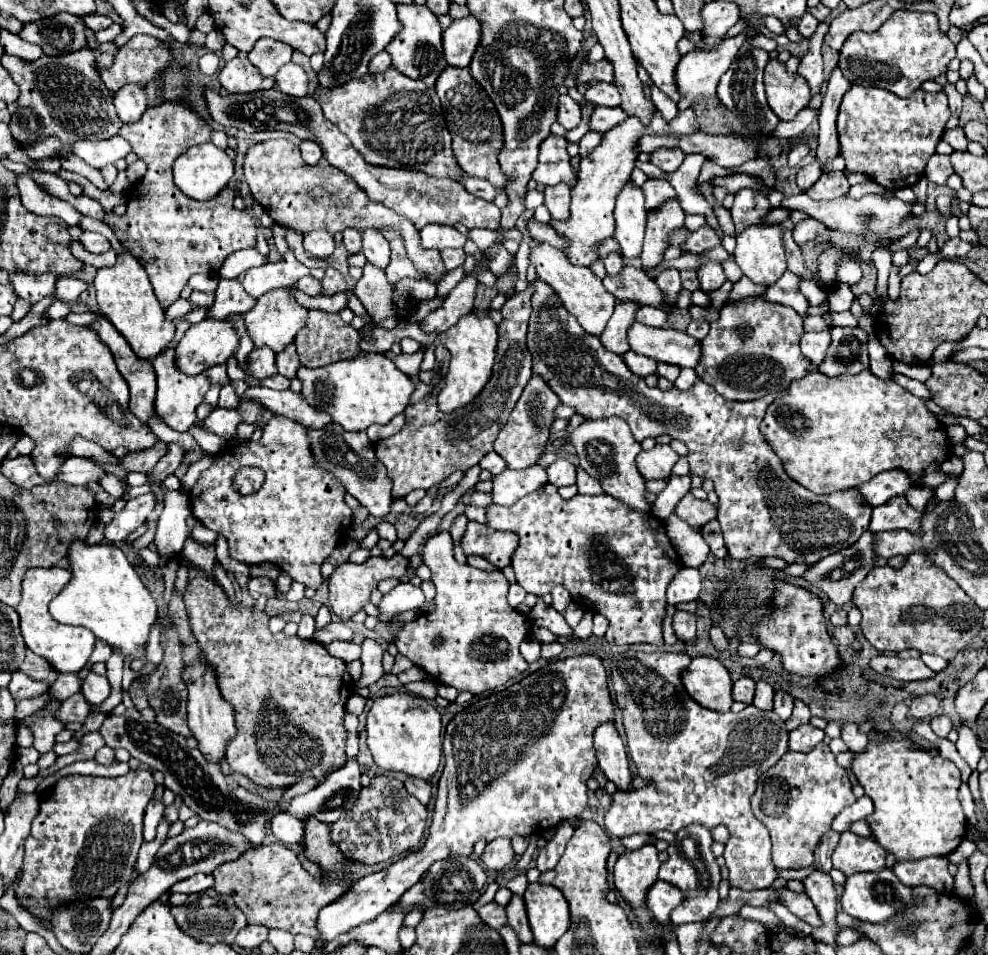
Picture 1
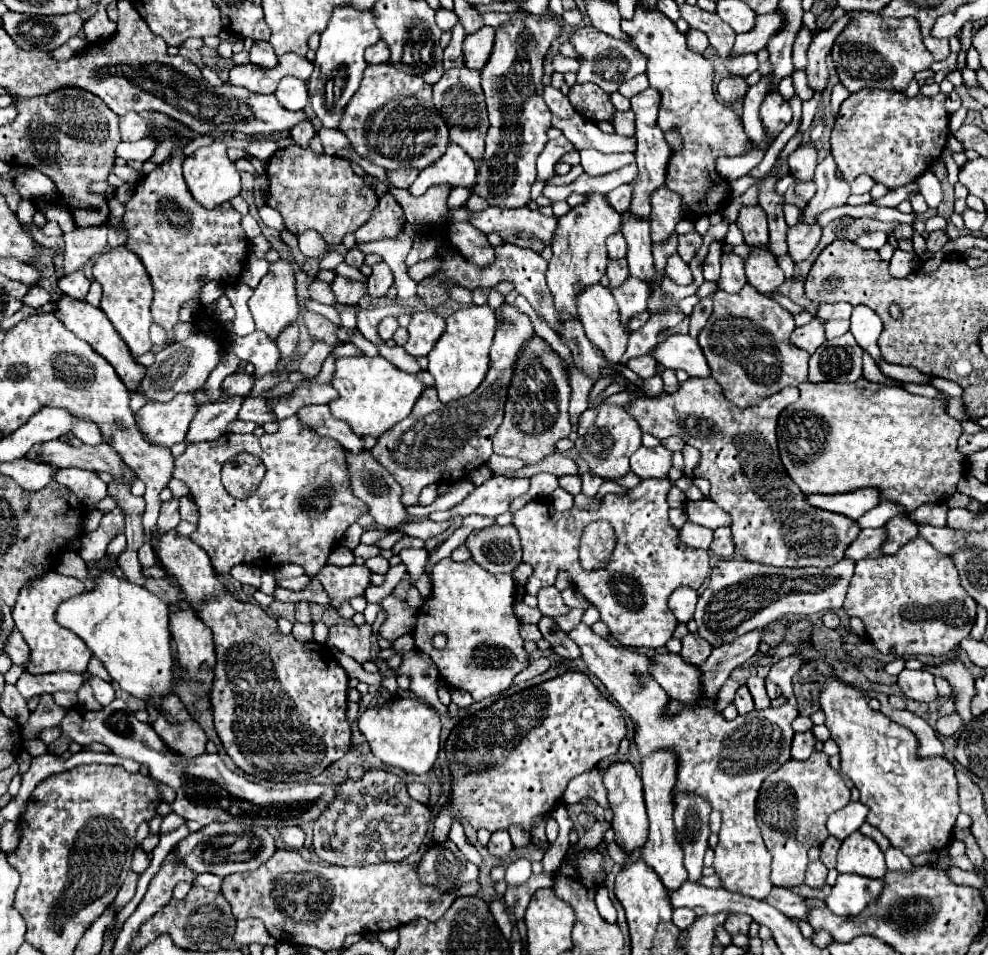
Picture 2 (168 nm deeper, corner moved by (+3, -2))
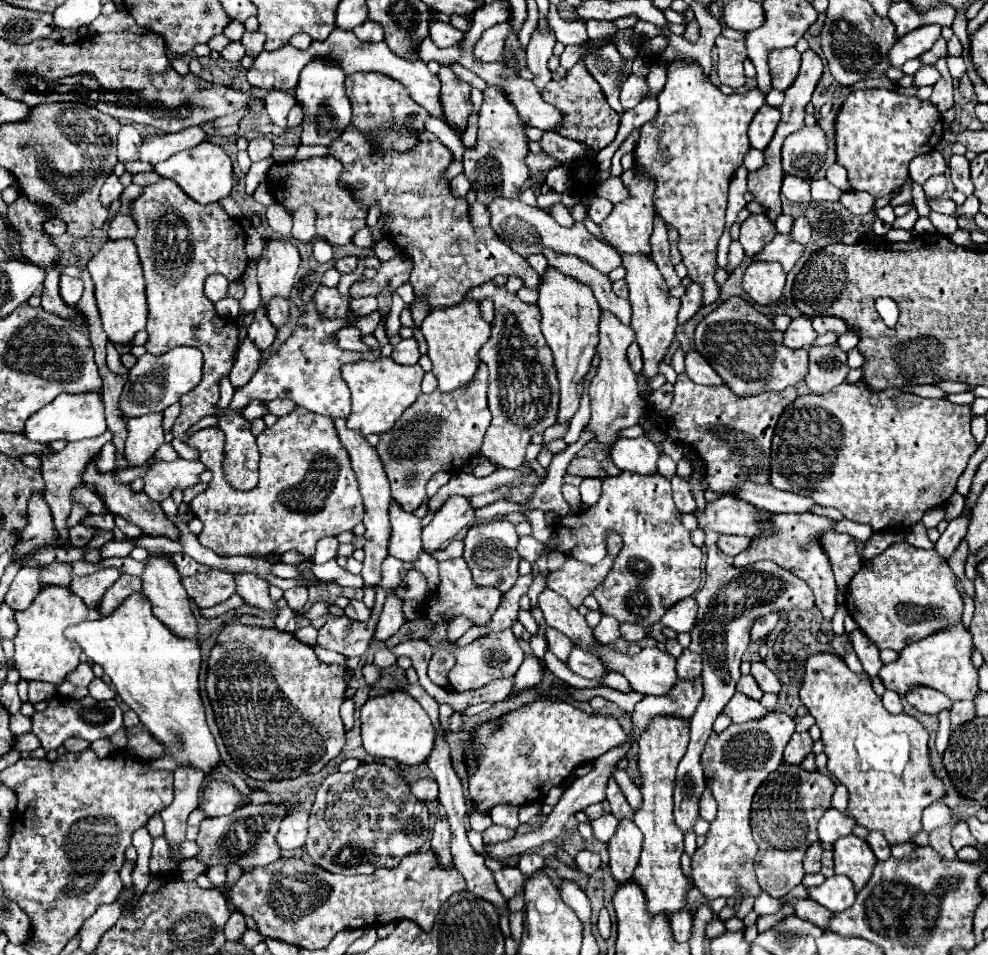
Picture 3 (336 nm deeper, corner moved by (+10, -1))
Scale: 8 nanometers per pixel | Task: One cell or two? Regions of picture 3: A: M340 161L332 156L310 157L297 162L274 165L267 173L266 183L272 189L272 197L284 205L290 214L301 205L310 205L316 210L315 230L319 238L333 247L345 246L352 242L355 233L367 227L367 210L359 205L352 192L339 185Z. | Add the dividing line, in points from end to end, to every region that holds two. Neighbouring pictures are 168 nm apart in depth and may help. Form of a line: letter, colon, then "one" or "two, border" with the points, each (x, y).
A: one

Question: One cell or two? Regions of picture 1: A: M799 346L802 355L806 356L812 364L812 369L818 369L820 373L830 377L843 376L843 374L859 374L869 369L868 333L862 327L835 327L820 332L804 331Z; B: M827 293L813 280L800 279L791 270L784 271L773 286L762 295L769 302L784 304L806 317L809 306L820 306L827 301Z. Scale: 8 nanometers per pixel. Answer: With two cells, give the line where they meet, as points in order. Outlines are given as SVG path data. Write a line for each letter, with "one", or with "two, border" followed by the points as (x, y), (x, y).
A: two, border (829, 329), (829, 345), (823, 360), (817, 368)
B: two, border (801, 279), (798, 282), (799, 291), (810, 305)

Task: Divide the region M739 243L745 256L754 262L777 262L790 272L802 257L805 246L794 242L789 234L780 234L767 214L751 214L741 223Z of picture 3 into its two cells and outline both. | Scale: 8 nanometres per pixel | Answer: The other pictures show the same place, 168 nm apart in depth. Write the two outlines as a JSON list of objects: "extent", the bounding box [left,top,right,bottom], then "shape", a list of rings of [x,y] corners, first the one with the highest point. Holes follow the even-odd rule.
[{"extent":[739,214,778,258],"shape":[[[751,214],[746,221],[741,223],[739,243],[742,245],[745,256],[753,258],[763,245],[772,241],[778,234],[774,220],[767,214]]]},{"extent":[754,234,805,273],"shape":[[[776,234],[772,241],[754,255],[754,262],[777,262],[785,273],[790,272],[802,257],[805,246],[794,242],[789,234]]]}]

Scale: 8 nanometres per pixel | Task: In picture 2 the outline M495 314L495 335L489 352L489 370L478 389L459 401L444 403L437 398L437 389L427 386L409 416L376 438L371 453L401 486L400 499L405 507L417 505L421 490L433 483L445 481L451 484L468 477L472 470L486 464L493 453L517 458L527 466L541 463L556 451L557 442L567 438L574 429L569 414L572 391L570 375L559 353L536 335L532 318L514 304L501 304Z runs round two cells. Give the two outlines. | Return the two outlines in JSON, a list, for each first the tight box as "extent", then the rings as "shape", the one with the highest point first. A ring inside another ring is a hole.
[{"extent":[371,302,536,507],"shape":[[[505,302],[495,311],[495,335],[489,352],[489,370],[478,389],[469,396],[444,403],[437,398],[437,389],[427,386],[416,400],[407,418],[383,432],[371,453],[390,472],[402,488],[401,502],[410,507],[418,504],[423,488],[438,482],[463,480],[472,470],[489,461],[494,451],[492,441],[503,422],[505,405],[518,359],[531,338],[536,335],[532,318],[514,304]]]},{"extent":[492,335,574,466],"shape":[[[534,335],[517,361],[503,422],[492,441],[494,453],[517,458],[527,466],[551,456],[557,442],[567,438],[574,429],[569,414],[571,391],[570,375],[563,359],[540,336]]]}]

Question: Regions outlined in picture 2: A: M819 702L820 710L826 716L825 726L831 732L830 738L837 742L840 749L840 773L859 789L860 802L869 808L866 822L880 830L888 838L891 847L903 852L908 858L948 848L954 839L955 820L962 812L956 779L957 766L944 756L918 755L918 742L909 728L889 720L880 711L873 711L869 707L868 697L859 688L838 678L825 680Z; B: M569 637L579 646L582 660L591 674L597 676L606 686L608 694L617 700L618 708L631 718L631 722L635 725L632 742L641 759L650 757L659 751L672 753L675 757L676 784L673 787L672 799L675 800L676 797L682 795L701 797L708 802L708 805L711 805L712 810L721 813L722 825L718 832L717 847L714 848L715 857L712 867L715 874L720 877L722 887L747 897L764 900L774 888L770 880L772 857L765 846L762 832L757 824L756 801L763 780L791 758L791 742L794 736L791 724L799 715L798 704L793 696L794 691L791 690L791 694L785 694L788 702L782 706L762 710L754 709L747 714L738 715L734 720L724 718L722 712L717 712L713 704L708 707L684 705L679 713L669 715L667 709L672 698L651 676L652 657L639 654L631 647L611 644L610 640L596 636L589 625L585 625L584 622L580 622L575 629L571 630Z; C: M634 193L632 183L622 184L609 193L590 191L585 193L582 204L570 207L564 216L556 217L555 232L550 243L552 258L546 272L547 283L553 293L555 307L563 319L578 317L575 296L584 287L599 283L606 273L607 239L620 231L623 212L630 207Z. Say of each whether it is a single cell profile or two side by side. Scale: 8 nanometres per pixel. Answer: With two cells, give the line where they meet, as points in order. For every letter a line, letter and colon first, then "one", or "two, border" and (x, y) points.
A: one
B: one
C: two, border (608, 193), (608, 201), (621, 214)

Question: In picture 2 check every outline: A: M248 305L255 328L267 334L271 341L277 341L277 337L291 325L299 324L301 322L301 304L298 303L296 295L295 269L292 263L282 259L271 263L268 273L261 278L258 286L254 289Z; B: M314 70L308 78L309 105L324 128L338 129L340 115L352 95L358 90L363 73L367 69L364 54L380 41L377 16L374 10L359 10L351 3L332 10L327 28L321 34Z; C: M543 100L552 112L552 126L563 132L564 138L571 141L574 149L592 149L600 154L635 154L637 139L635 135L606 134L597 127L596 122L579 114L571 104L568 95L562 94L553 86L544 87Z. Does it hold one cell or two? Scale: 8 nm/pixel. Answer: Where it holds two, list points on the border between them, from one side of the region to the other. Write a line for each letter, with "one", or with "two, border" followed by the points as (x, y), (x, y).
A: one
B: one
C: two, border (578, 113), (565, 118), (553, 116)

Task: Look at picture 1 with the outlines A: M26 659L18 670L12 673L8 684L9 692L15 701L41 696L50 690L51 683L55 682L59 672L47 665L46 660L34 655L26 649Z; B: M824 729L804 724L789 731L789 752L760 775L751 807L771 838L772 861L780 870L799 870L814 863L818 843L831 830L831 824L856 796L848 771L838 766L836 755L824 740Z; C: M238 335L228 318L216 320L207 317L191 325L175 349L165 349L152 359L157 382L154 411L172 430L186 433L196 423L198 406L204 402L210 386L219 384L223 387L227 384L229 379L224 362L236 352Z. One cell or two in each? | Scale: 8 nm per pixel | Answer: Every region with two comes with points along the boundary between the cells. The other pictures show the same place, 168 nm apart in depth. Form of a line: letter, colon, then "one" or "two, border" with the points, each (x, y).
A: two, border (18, 670), (23, 671), (34, 679), (41, 679), (50, 684)
B: two, border (821, 742), (807, 752), (789, 751)
C: two, border (175, 349), (173, 361), (187, 375), (196, 375), (205, 368), (219, 363), (223, 364)

